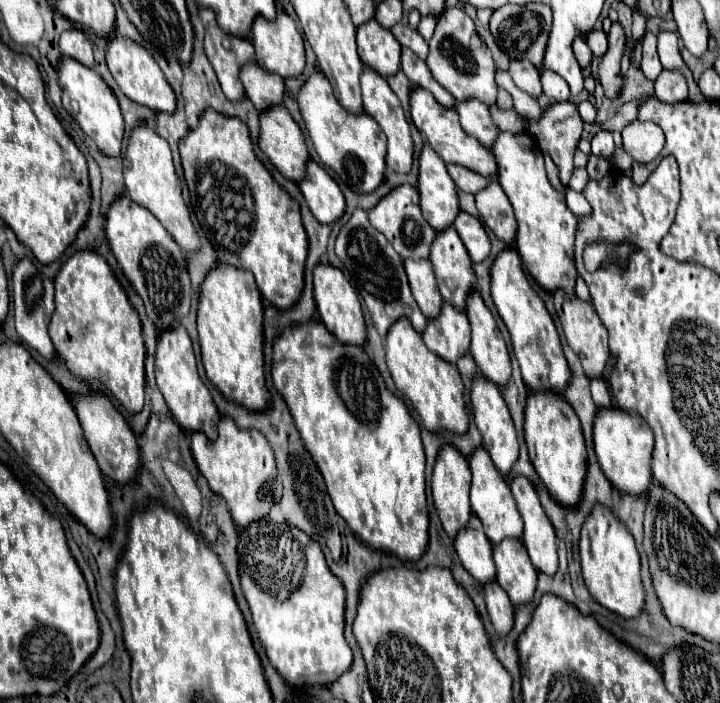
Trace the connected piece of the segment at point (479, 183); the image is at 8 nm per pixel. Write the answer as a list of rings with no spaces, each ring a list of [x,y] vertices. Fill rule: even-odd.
[[[448,164],[447,170],[451,175],[451,179],[455,181],[455,185],[465,193],[473,193],[475,195],[479,189],[483,189],[489,183],[483,175],[473,173],[473,171],[469,171],[469,169],[457,164]]]

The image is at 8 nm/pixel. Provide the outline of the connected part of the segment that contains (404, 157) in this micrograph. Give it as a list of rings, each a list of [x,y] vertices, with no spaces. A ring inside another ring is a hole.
[[[365,67],[361,73],[361,91],[365,113],[369,113],[379,123],[379,127],[387,137],[387,167],[391,167],[395,173],[409,173],[413,167],[413,139],[397,95],[391,91],[389,83],[369,67]]]

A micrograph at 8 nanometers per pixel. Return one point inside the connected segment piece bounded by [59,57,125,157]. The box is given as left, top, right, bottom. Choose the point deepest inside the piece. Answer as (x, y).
(87, 97)

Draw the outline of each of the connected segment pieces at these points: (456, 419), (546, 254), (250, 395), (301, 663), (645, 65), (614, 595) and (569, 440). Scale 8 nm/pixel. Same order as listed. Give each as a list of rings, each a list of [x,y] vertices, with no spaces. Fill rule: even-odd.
[[[399,319],[389,329],[385,339],[385,353],[395,387],[413,403],[425,423],[425,429],[431,433],[445,429],[457,435],[465,435],[469,429],[469,415],[465,405],[465,385],[457,365],[447,363],[435,353],[431,353],[425,347],[421,335],[405,319]]]
[[[499,133],[493,155],[499,167],[499,185],[507,193],[515,217],[519,223],[517,231],[517,251],[521,255],[523,265],[529,269],[531,277],[549,293],[563,289],[567,295],[575,295],[575,259],[573,259],[573,243],[575,233],[579,229],[579,217],[575,217],[567,203],[565,195],[557,191],[545,173],[543,155],[537,147],[535,139],[528,133]]]
[[[231,265],[211,269],[201,285],[197,327],[207,379],[225,393],[229,401],[251,411],[267,409],[271,393],[265,385],[263,363],[263,301],[255,277]]]
[[[253,523],[249,525],[241,537],[239,537],[239,559],[243,561],[243,569],[241,569],[241,585],[243,585],[243,595],[249,603],[249,609],[251,609],[251,617],[253,617],[253,625],[257,629],[257,635],[267,651],[267,657],[269,661],[275,665],[275,669],[279,671],[279,675],[291,683],[291,685],[331,685],[335,683],[353,663],[353,651],[351,647],[347,645],[345,641],[345,635],[343,635],[343,627],[345,627],[345,589],[343,589],[343,583],[339,581],[339,577],[335,577],[327,563],[325,563],[325,557],[323,557],[323,551],[319,547],[317,541],[311,541],[301,529],[297,527],[291,527],[291,525],[271,525],[271,523]]]
[[[647,33],[641,41],[643,45],[643,61],[641,61],[641,71],[643,75],[653,81],[657,79],[657,75],[661,73],[661,61],[659,61],[659,55],[657,55],[657,35],[653,33]]]
[[[595,505],[591,515],[587,517],[581,541],[581,567],[583,567],[583,579],[597,603],[607,607],[609,611],[621,615],[623,619],[633,619],[641,615],[645,609],[645,589],[639,573],[639,553],[635,547],[633,535],[627,531],[627,527],[613,515],[611,509],[603,505]]]
[[[553,391],[531,393],[525,407],[525,443],[529,449],[531,463],[545,483],[547,491],[563,507],[575,507],[583,495],[583,481],[587,473],[585,439],[581,433],[579,417],[565,397]]]

